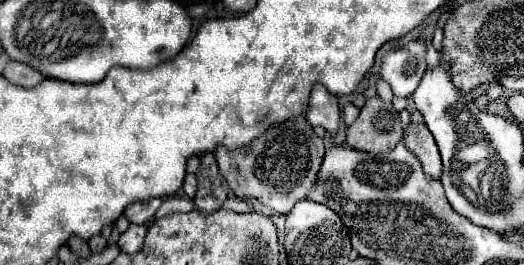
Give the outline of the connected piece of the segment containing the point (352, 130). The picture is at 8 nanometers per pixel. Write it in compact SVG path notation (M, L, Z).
M375 96L365 102L359 118L347 128L347 144L363 152L389 152L403 138L399 112Z

